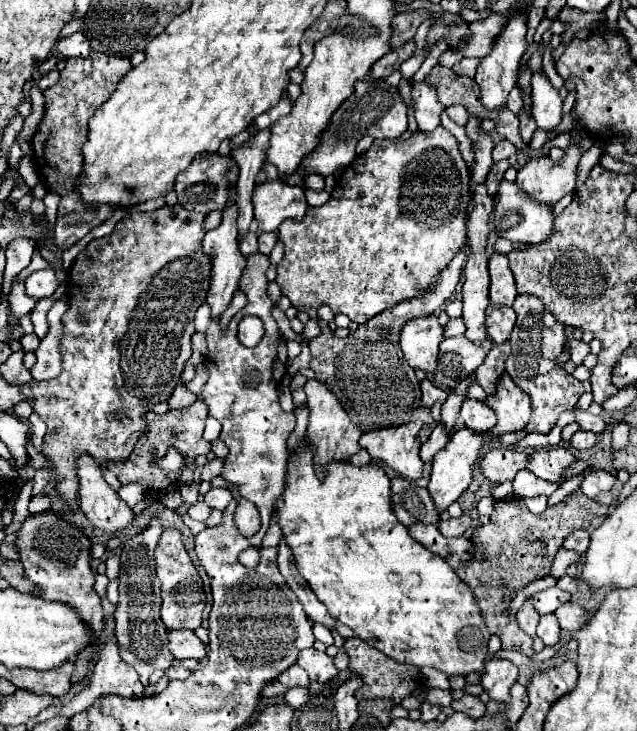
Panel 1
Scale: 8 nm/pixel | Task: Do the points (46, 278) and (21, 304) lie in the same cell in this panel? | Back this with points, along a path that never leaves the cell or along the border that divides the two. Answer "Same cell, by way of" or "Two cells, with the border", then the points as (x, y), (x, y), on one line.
Two cells, with the border (24, 283), (26, 293), (30, 297), (35, 297), (37, 300)

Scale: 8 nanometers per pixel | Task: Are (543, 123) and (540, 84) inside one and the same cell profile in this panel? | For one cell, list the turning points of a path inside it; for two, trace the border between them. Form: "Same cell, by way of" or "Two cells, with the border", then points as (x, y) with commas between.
Same cell, by way of (541, 116)

